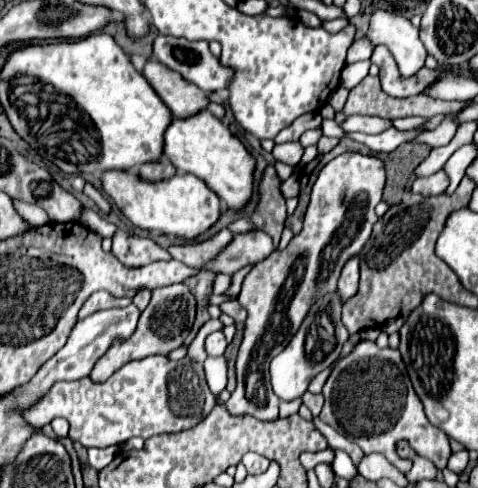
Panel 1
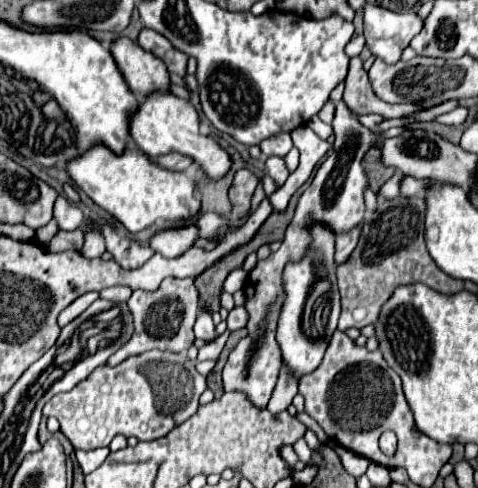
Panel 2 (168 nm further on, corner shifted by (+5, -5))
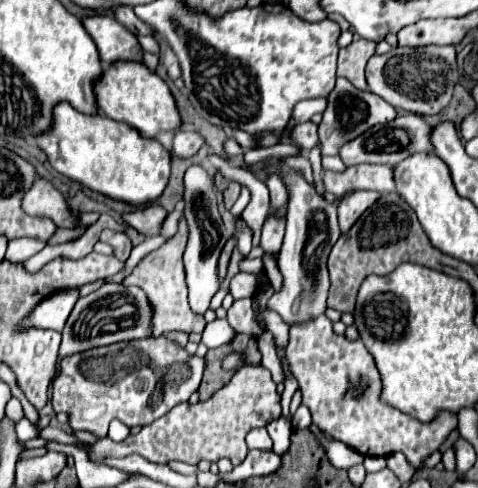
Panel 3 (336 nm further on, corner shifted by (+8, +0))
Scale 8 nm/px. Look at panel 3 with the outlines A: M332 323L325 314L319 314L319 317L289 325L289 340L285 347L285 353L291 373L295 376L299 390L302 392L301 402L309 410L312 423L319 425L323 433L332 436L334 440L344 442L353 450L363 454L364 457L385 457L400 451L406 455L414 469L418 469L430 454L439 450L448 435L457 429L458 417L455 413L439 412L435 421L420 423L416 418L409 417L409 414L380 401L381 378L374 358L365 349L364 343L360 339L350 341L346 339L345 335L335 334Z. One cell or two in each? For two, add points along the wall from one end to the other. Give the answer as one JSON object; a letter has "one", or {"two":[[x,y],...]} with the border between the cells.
{"A":"one"}

